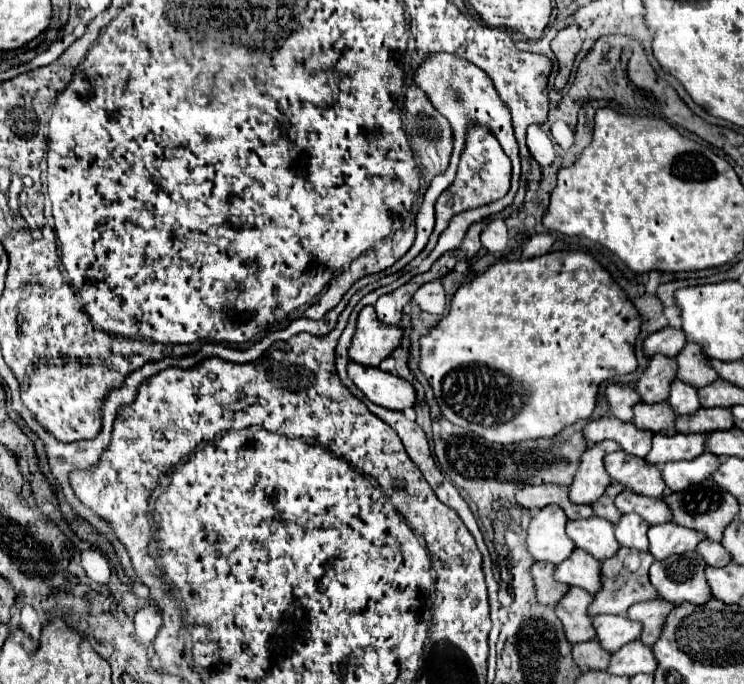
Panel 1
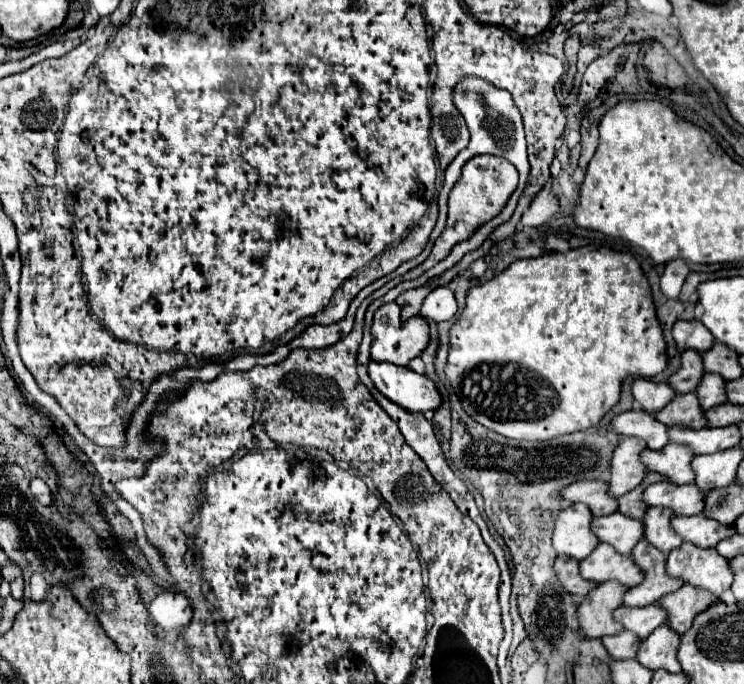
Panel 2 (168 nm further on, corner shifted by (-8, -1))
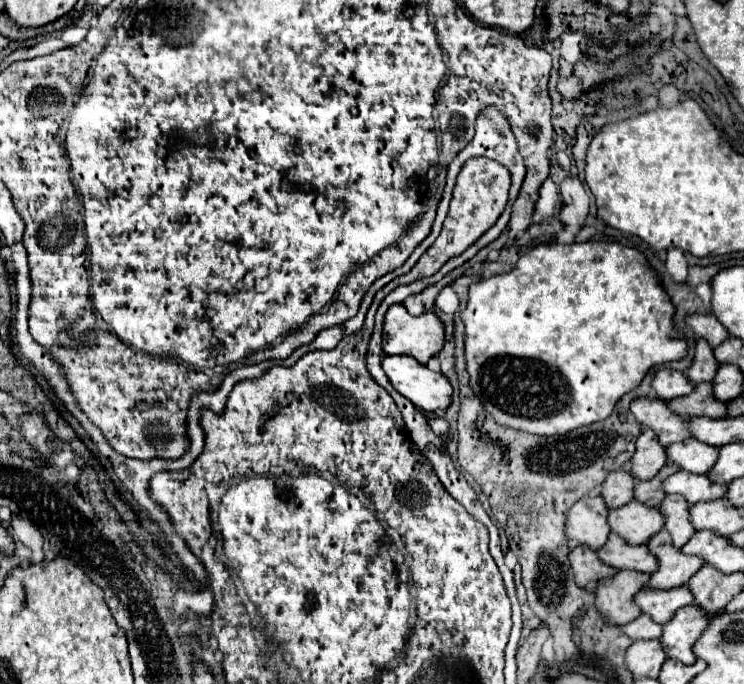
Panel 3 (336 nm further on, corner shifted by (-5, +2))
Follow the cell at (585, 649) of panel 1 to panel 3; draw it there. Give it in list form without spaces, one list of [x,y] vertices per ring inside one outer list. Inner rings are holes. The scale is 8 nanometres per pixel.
[[[640,614],[636,620],[632,620],[630,624],[624,624],[624,628],[620,628],[632,642],[636,640],[656,640],[660,638],[660,632],[662,632],[662,626],[660,624],[654,624],[650,620],[650,616],[646,614]]]

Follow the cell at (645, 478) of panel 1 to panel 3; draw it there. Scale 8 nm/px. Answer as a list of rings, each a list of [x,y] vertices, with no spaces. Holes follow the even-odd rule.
[[[688,438],[666,446],[666,456],[668,456],[668,462],[680,466],[686,472],[706,474],[708,468],[712,468],[712,464],[716,462],[718,450],[704,442]]]

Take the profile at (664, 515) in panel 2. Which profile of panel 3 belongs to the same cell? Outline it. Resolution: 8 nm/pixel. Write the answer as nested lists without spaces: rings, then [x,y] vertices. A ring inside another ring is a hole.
[[[676,494],[666,496],[658,506],[660,514],[664,516],[664,528],[672,536],[674,548],[682,548],[688,542],[688,538],[694,534],[694,528],[688,522],[688,508],[690,508],[688,502]]]

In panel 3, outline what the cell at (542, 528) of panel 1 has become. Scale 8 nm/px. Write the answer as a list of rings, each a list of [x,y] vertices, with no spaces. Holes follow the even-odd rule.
[[[600,496],[578,500],[568,510],[568,516],[566,516],[566,538],[572,544],[588,544],[588,548],[600,548],[608,540],[608,534],[610,534],[606,516],[608,516],[608,508],[606,508],[604,500],[600,500]]]

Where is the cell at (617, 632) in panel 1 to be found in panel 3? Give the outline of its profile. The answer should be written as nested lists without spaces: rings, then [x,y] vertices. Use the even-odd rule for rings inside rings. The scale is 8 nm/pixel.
[[[686,586],[672,590],[642,588],[634,596],[634,602],[636,606],[640,606],[642,614],[648,614],[656,624],[666,624],[670,616],[676,614],[676,610],[680,610],[686,604],[692,604],[692,596],[688,592],[690,590]]]

